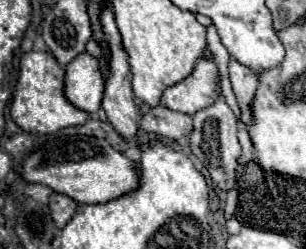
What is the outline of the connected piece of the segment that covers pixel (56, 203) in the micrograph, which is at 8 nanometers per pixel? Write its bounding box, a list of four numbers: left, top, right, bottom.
[49,194,77,228]

